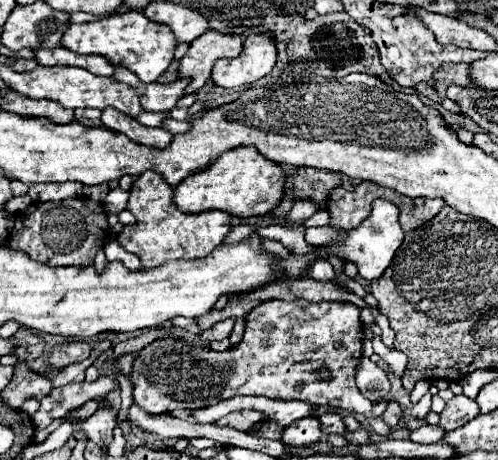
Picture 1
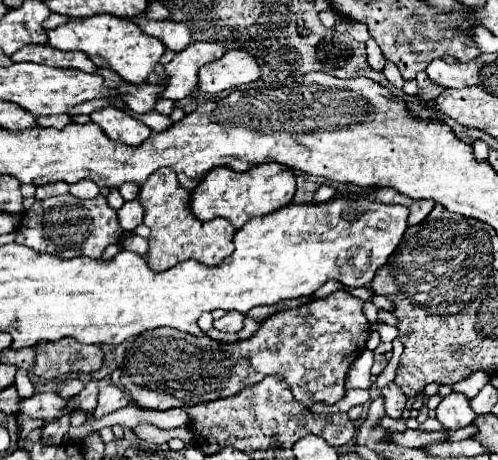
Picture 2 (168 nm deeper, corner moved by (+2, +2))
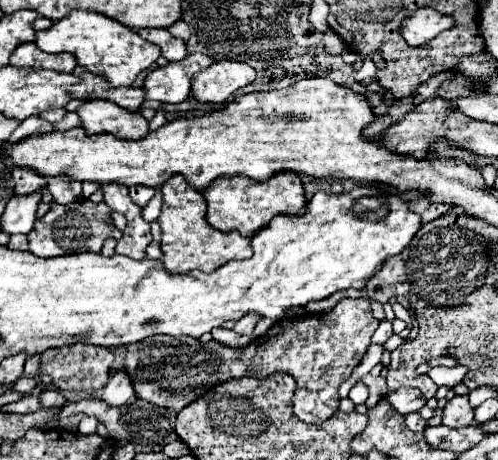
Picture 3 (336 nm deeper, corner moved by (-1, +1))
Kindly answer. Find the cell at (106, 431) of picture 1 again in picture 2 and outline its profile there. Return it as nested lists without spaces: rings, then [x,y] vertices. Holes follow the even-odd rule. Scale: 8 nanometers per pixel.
[[[101,380],[99,382],[99,404],[97,404],[93,416],[99,420],[119,408],[125,408],[127,404],[129,404],[129,396],[123,390],[119,390],[109,380]]]

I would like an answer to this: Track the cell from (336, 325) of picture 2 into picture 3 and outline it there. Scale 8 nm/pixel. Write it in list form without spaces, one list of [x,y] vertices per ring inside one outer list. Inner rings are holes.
[[[342,299],[332,311],[320,313],[320,315],[308,315],[304,319],[282,319],[278,321],[270,331],[268,337],[258,337],[244,349],[232,349],[218,341],[200,343],[192,337],[180,337],[178,341],[172,341],[172,337],[150,337],[142,343],[134,343],[126,347],[126,371],[134,383],[134,389],[140,399],[150,401],[154,405],[180,411],[186,405],[190,405],[194,399],[202,397],[210,387],[216,383],[222,383],[230,377],[244,377],[244,375],[256,375],[260,379],[266,379],[272,373],[286,373],[296,379],[296,393],[294,393],[294,413],[306,421],[306,423],[322,423],[326,421],[340,403],[338,387],[342,381],[346,381],[352,373],[352,369],[360,363],[366,349],[370,347],[370,337],[376,331],[378,321],[372,317],[370,301],[368,299]]]

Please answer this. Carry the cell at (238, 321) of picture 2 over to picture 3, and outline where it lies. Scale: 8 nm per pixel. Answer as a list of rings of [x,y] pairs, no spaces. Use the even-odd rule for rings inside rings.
[[[246,315],[246,317],[242,317],[240,321],[236,321],[234,331],[236,331],[238,335],[250,335],[250,333],[254,331],[258,319],[260,319],[260,315]]]

